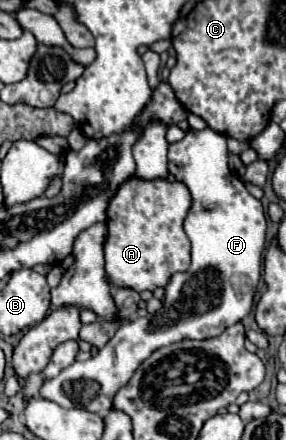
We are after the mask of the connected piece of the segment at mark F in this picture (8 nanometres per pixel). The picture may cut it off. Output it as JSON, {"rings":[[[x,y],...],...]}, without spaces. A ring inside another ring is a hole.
{"rings":[[[211,128],[205,130],[189,130],[187,136],[181,142],[175,142],[169,146],[169,172],[187,188],[193,196],[193,208],[189,210],[185,218],[185,234],[191,240],[191,266],[187,272],[179,272],[171,276],[171,282],[165,288],[163,308],[157,314],[149,314],[145,318],[133,318],[125,320],[125,324],[119,326],[115,336],[89,360],[85,362],[73,362],[69,368],[65,368],[57,378],[51,378],[41,386],[41,396],[57,402],[63,408],[85,408],[89,412],[105,416],[111,410],[111,402],[115,392],[125,386],[133,372],[139,368],[139,364],[151,356],[161,346],[179,342],[179,340],[205,340],[219,336],[227,326],[241,322],[253,308],[253,296],[261,274],[261,254],[265,248],[265,230],[267,220],[263,206],[257,198],[253,198],[247,188],[243,186],[241,178],[231,174],[227,166],[227,144],[225,136],[219,132],[213,132]]]}

